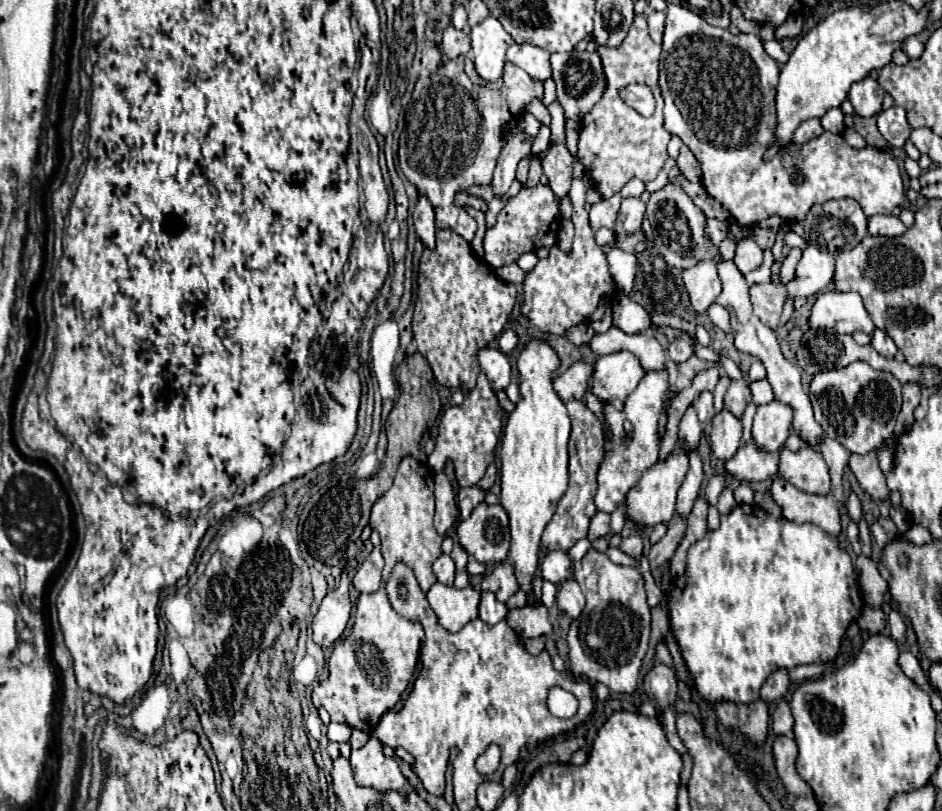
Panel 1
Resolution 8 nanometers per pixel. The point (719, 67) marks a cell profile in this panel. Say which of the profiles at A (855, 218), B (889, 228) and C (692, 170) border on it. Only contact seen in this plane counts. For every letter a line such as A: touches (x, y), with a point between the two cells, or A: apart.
A: touches (838, 199)
B: touches (879, 214)
C: touches (696, 159)

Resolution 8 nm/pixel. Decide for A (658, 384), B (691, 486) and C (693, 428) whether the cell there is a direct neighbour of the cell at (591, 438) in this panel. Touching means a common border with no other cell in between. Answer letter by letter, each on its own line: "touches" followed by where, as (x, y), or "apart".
A: touches (596, 476)
B: apart
C: apart

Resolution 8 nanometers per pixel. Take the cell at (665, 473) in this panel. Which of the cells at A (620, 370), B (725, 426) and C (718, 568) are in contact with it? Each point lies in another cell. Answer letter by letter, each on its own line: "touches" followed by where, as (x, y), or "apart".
A: apart
B: apart
C: apart

